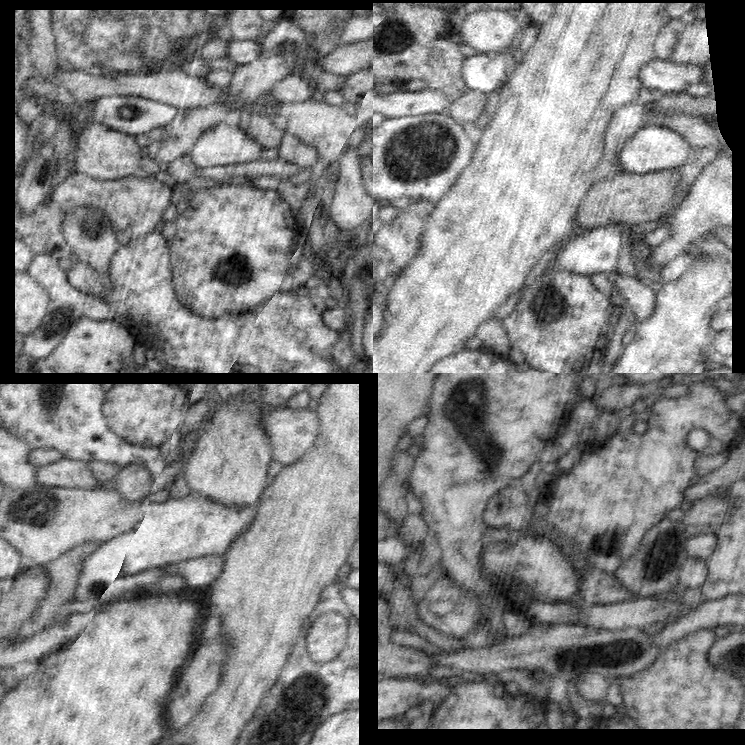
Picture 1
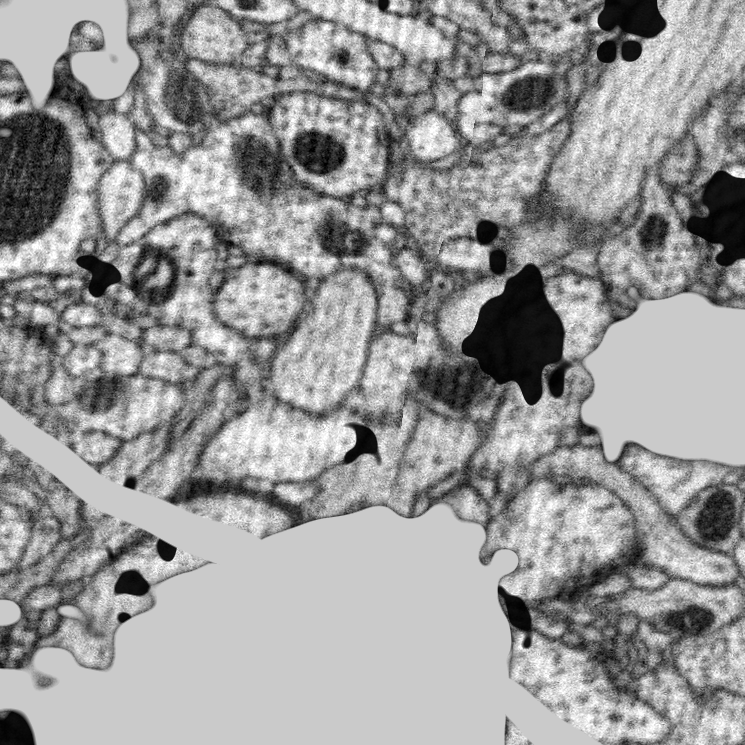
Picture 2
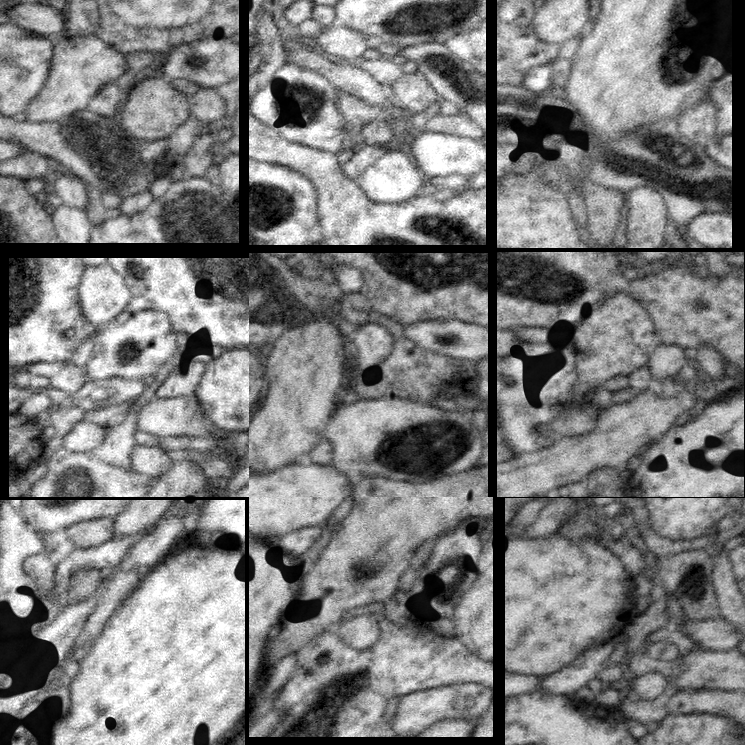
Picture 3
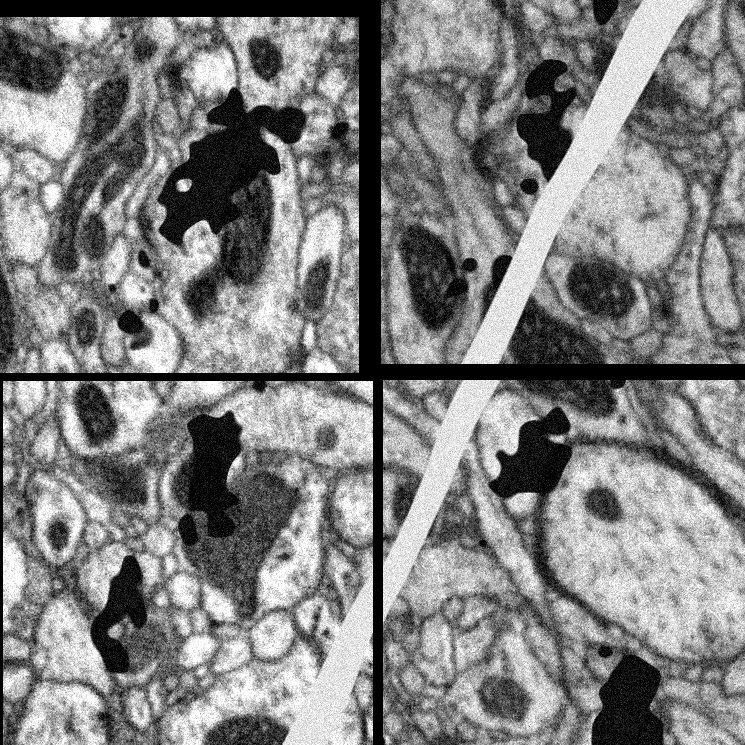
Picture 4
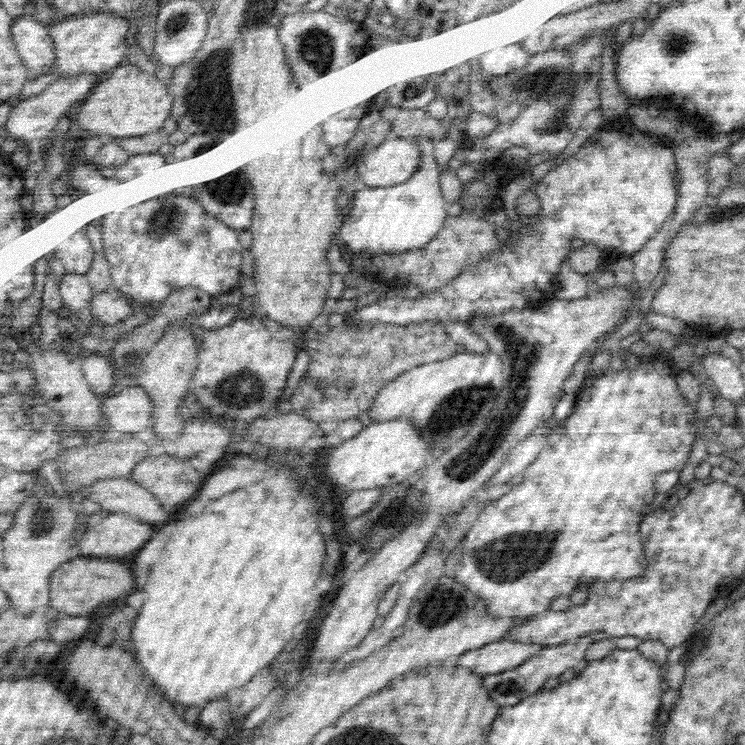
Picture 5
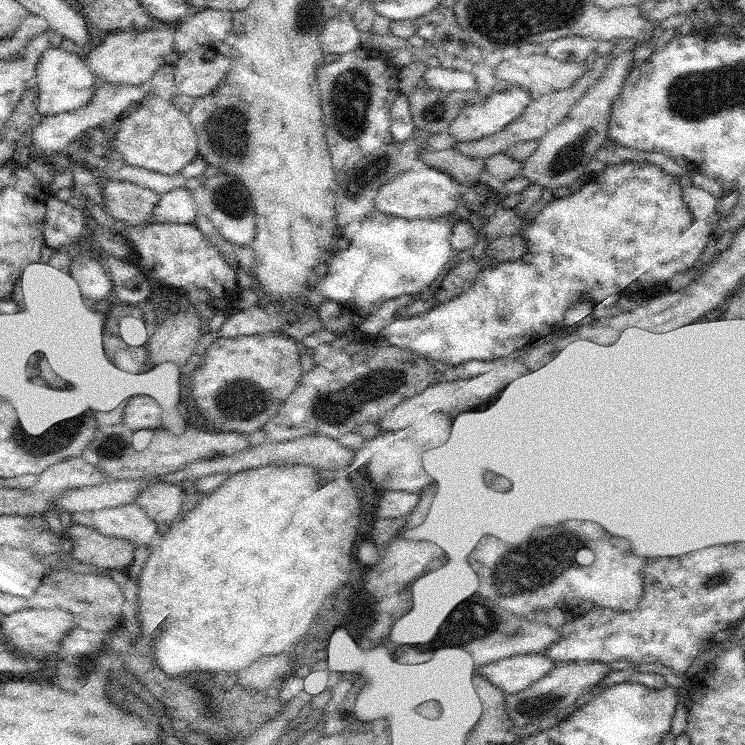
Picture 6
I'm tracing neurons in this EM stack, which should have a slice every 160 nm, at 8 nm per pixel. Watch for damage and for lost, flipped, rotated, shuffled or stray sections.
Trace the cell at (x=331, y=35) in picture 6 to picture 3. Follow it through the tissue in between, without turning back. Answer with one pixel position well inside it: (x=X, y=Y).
(x=340, y=41)

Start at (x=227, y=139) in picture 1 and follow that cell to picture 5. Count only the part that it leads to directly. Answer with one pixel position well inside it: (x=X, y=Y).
(x=323, y=50)

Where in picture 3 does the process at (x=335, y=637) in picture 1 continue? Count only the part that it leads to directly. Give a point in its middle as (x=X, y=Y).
(x=361, y=632)

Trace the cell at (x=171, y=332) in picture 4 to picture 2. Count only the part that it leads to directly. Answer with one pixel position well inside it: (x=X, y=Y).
(x=432, y=137)

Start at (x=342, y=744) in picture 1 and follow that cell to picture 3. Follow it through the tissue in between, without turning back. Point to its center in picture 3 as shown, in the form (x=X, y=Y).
(x=417, y=711)

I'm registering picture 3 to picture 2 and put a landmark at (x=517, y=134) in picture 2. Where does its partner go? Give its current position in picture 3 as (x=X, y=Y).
(x=462, y=194)

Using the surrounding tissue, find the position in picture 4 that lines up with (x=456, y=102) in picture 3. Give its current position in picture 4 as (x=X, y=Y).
(x=77, y=285)

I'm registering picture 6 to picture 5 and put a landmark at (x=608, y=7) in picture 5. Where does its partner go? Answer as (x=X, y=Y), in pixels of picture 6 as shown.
(x=625, y=55)

